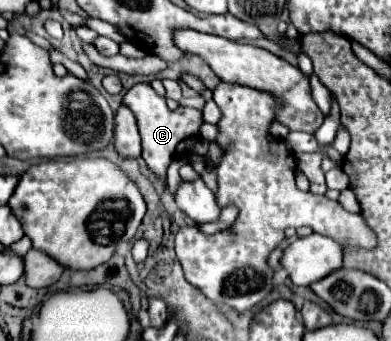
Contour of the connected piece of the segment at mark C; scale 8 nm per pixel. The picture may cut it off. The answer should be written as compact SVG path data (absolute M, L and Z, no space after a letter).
M136 84L126 94L122 104L126 104L138 122L138 130L142 136L142 158L146 166L160 178L166 180L166 170L176 158L188 156L188 150L194 148L202 140L200 128L204 122L200 110L185 107L185 121L180 120L179 111L172 111L168 108L166 98L159 96L152 90L150 84Z

